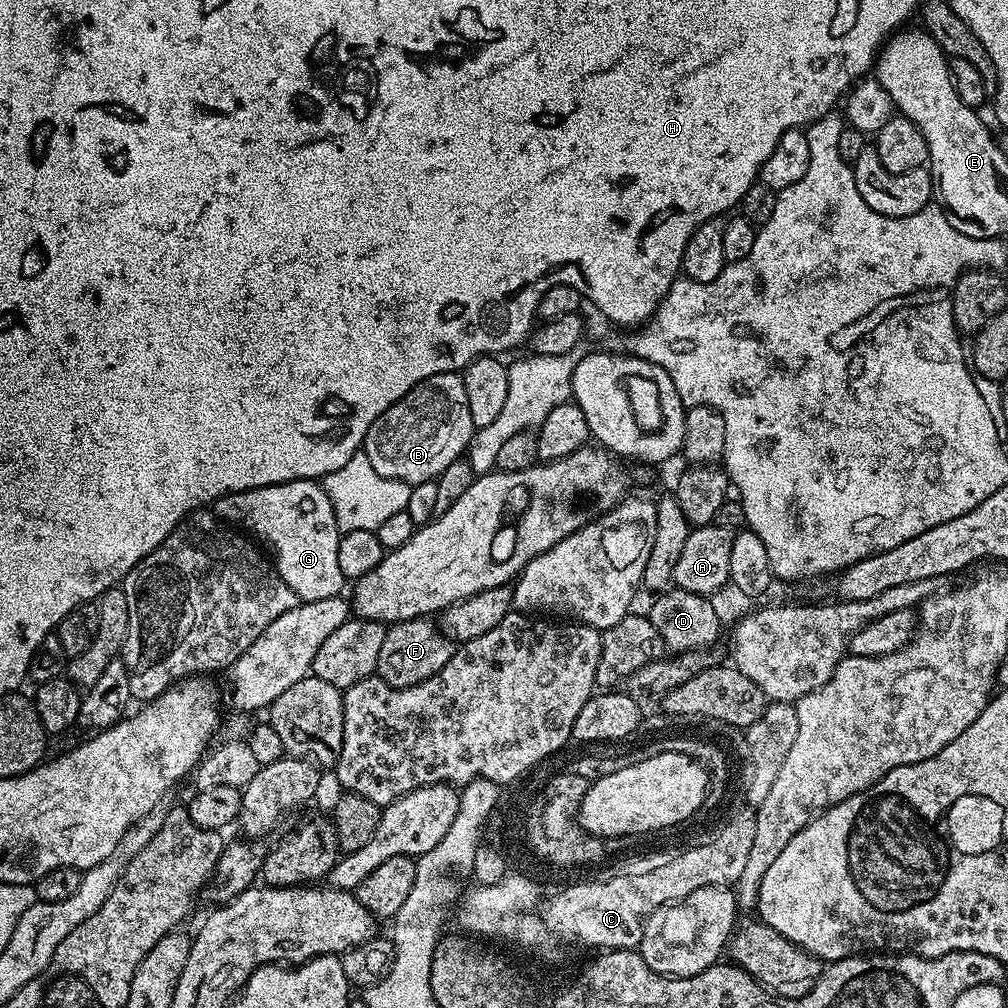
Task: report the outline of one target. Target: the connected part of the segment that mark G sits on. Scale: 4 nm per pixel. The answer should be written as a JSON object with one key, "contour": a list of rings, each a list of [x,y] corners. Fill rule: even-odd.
{"contour":[[[291,480],[274,486],[227,492],[225,496],[217,498],[214,511],[225,524],[243,530],[267,549],[276,571],[286,582],[286,586],[294,590],[297,601],[318,602],[318,598],[339,596],[345,591],[343,588],[346,587],[346,581],[341,568],[338,567],[338,542],[342,533],[336,525],[330,498],[316,480]]]}

